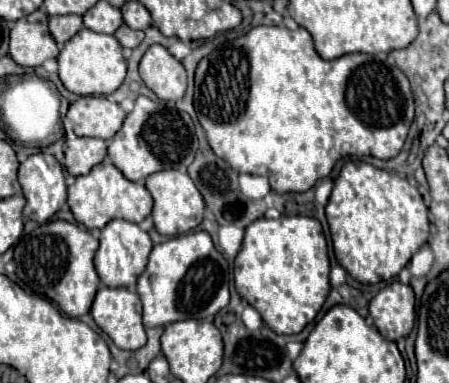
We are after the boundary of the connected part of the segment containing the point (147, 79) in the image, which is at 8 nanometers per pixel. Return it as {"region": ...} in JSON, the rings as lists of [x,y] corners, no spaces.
{"region":[[[153,44],[139,64],[139,74],[147,88],[151,88],[159,100],[179,100],[185,96],[187,72],[179,60],[161,44]]]}

